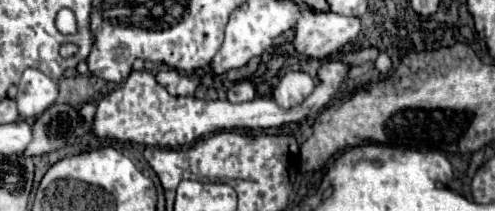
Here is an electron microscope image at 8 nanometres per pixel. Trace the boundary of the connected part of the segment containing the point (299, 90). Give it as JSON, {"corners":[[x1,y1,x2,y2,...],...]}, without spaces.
{"corners":[[290,71,286,73,278,87,274,89,274,101,280,105,280,107,294,107,298,103,302,103,312,91,314,91,314,79,304,73,304,71]]}

